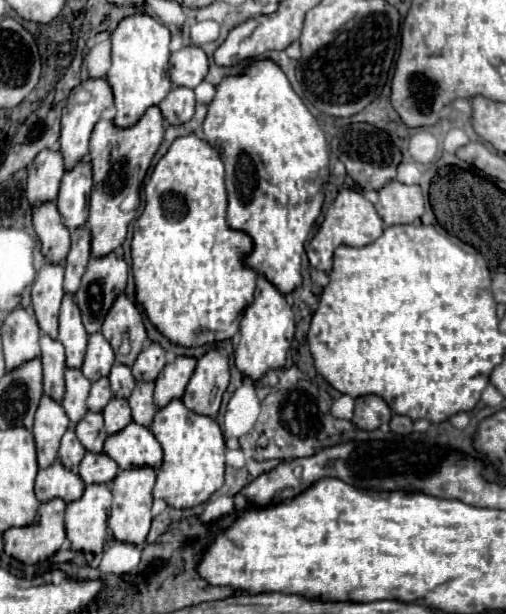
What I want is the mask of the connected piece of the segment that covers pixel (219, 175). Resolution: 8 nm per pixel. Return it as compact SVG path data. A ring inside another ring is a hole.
M195 134L177 138L145 184L145 210L133 224L131 270L135 278L135 298L149 322L171 344L185 348L233 338L239 332L239 320L245 308L253 302L257 274L243 262L253 242L247 234L231 230L225 222L227 192L223 176L223 162L215 148Z

